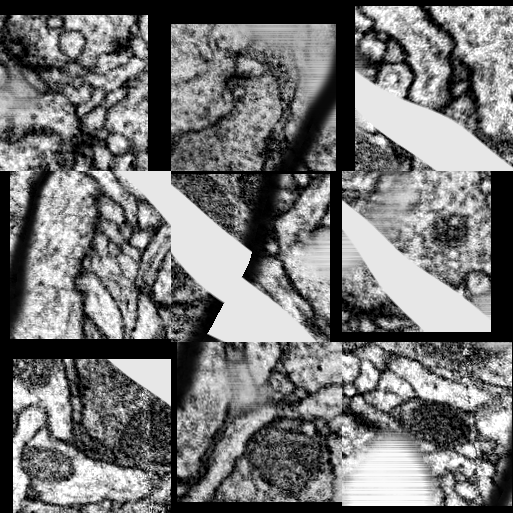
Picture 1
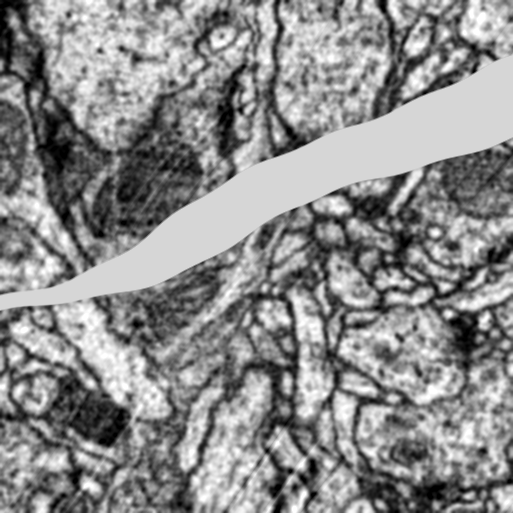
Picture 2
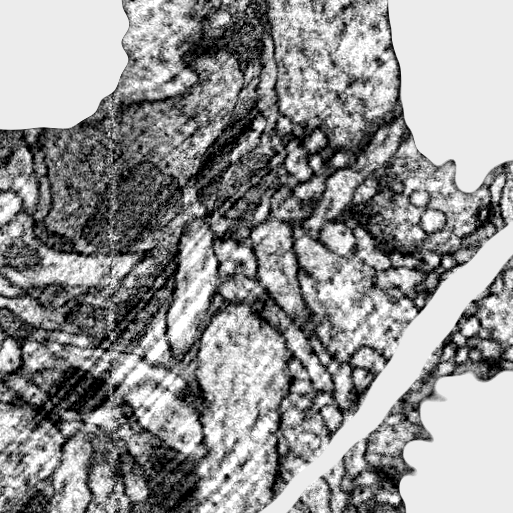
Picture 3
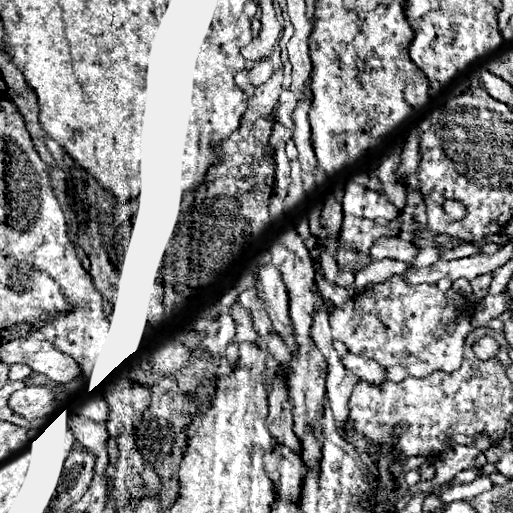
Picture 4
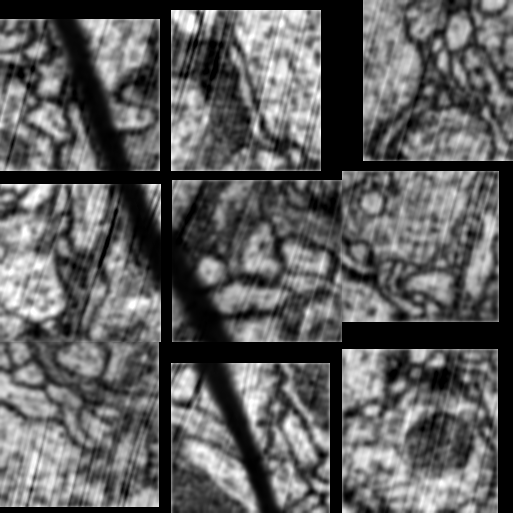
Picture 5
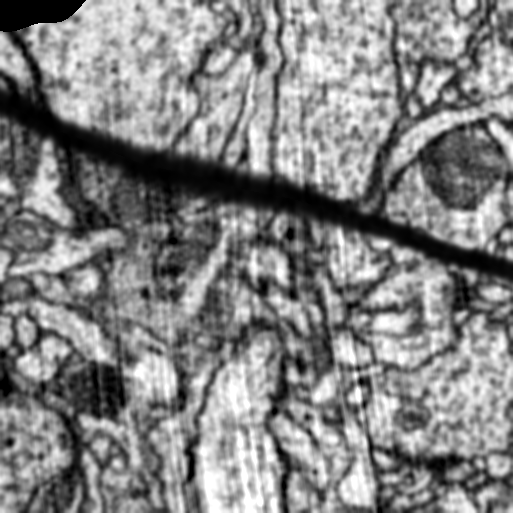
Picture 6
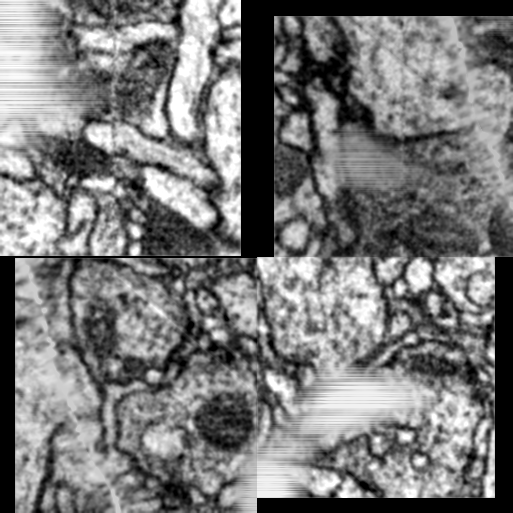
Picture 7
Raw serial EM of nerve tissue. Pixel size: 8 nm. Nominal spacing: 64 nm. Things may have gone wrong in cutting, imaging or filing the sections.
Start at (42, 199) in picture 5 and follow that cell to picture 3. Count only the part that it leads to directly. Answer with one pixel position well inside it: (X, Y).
(4, 207)

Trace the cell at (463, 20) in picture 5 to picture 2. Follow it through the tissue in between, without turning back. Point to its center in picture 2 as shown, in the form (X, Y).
(419, 40)

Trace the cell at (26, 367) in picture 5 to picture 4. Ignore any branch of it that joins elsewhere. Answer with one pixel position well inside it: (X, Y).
(19, 372)

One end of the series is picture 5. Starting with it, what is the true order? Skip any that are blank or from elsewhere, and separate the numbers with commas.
5, 7, 3, 1, 6, 2, 4

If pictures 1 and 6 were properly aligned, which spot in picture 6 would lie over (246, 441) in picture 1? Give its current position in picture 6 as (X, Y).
(416, 151)

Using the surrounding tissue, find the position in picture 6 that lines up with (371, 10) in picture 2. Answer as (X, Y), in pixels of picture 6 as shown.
(377, 57)

